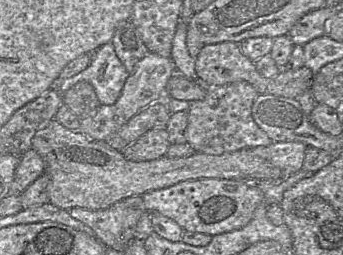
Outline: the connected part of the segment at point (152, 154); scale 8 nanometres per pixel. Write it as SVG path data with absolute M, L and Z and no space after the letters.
M165 128L151 129L122 151L126 160L143 162L165 156L171 143Z

